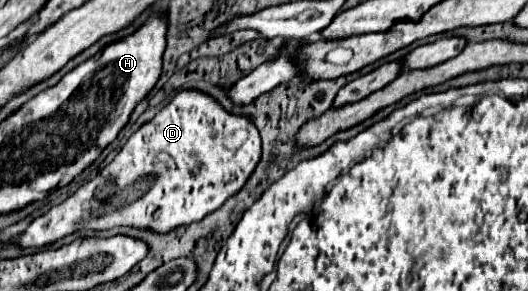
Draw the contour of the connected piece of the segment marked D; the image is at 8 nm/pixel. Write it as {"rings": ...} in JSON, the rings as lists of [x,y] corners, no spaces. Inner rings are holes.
{"rings":[[[183,89],[129,137],[117,157],[95,179],[81,185],[43,217],[33,219],[21,233],[19,243],[23,247],[43,247],[81,227],[101,231],[131,225],[165,233],[201,221],[245,185],[259,159],[261,135],[253,117],[225,111],[217,99],[199,89]],[[237,131],[247,131],[247,137],[235,147],[227,145]]]}

